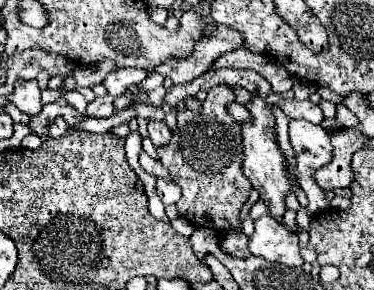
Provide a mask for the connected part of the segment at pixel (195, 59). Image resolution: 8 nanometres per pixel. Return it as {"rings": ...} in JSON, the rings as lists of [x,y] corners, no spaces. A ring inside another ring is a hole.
{"rings":[[[216,25],[212,35],[204,35],[202,39],[196,41],[190,57],[172,59],[172,61],[168,59],[160,67],[150,69],[150,73],[158,71],[164,77],[170,77],[174,81],[174,85],[184,85],[184,83],[190,83],[192,79],[200,77],[202,73],[206,73],[220,55],[234,51],[242,45],[244,45],[242,35],[236,29],[230,29],[226,25]]]}

